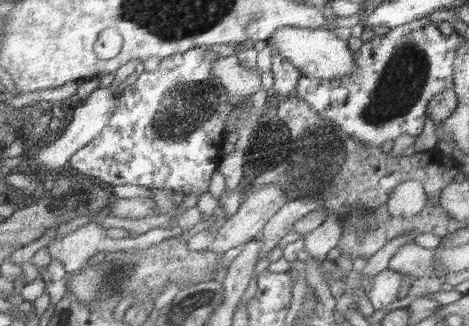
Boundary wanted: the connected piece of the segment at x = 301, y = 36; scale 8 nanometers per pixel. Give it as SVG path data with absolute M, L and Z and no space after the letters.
M288 26L276 30L265 42L268 44L267 46L276 47L282 52L294 66L303 72L303 76L338 80L357 70L355 52L350 50L346 40L342 40L336 32L330 29L312 30Z

